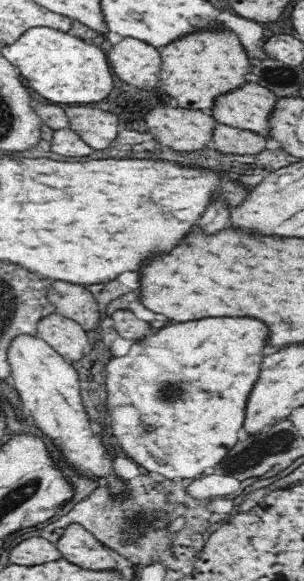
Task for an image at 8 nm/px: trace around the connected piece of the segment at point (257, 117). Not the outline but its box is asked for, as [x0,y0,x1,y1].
[209,82,279,139]

